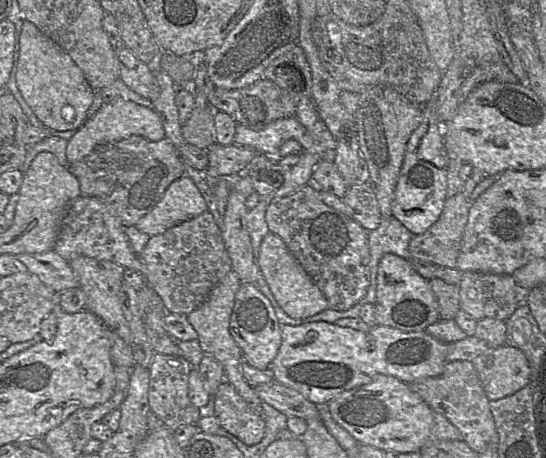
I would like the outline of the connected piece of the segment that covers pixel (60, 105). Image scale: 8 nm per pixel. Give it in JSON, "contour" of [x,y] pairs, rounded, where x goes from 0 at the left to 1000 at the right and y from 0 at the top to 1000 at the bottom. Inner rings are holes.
{"contour":[[[46,44],[35,79],[31,190],[79,273],[99,286],[145,282],[161,258],[174,201],[128,120],[59,48]]]}

